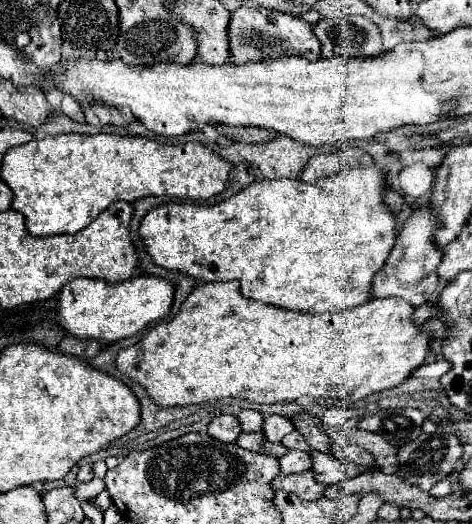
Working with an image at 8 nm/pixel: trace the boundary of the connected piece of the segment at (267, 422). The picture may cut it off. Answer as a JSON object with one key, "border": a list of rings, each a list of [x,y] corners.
{"border":[[[266,415],[264,417],[264,425],[262,425],[262,435],[270,441],[270,443],[280,443],[284,435],[292,433],[294,425],[290,419],[284,419],[282,415]]]}

